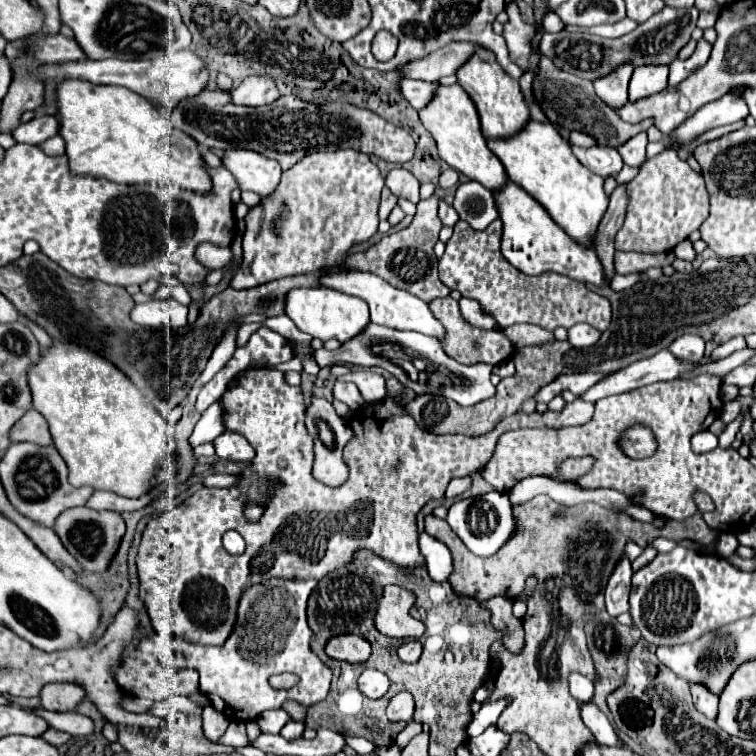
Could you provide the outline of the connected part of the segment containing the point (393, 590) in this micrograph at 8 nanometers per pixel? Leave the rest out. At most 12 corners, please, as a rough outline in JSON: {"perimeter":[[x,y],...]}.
{"perimeter":[[385,586],[375,614],[377,630],[391,638],[411,636],[405,612],[415,596]]}

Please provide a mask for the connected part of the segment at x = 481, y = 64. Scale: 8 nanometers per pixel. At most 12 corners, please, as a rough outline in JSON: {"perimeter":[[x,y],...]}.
{"perimeter":[[479,48],[457,72],[487,140],[529,122],[519,82]]}

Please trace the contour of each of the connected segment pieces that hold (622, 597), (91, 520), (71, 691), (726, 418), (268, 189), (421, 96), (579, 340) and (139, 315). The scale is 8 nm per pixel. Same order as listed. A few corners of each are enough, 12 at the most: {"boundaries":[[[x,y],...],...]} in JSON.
{"boundaries":[[[623,554],[605,588],[611,616],[629,610],[631,562]],[[77,506],[53,530],[81,568],[101,572],[125,522],[117,512]],[[47,684],[47,710],[73,712],[85,698],[77,684]],[[753,396],[725,402],[720,414],[725,424],[735,420],[741,408],[751,406]],[[225,150],[239,190],[269,196],[279,162],[253,150]],[[401,82],[401,92],[415,106],[425,108],[437,94],[439,82]],[[589,324],[569,328],[569,342],[577,348],[593,346],[601,332]],[[173,298],[147,300],[131,310],[139,326],[181,328],[187,306]]]}

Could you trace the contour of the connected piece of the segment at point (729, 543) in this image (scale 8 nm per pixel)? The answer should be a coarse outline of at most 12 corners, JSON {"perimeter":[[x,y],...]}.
{"perimeter":[[722,533],[717,541],[717,554],[728,558],[739,541],[734,534]]}

